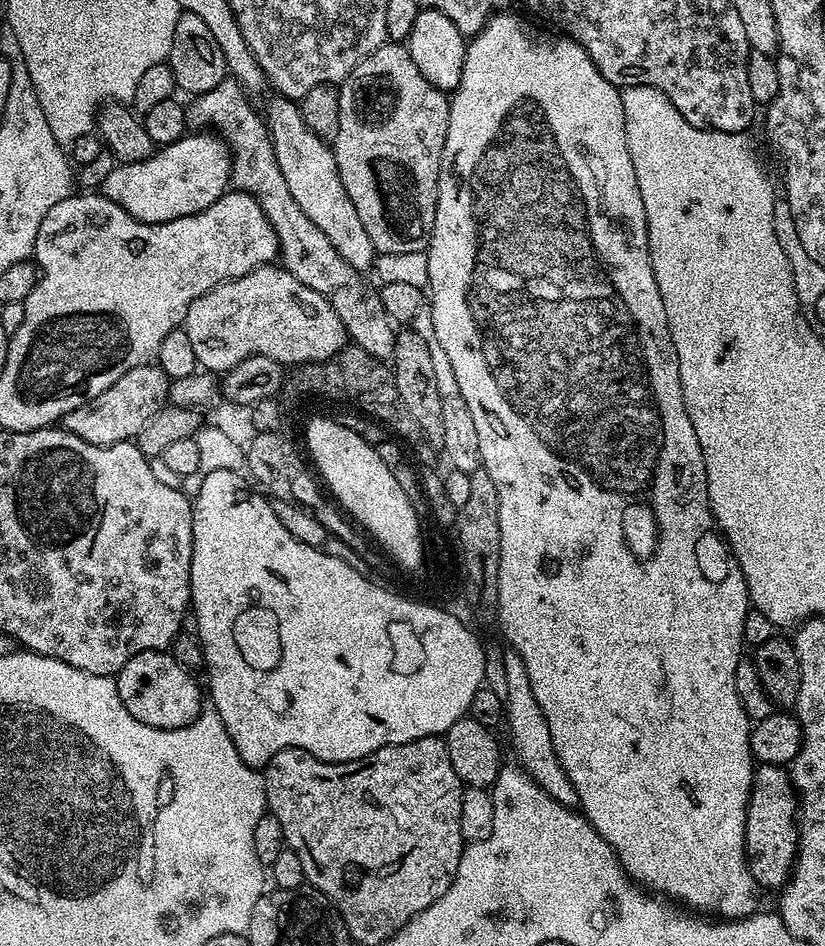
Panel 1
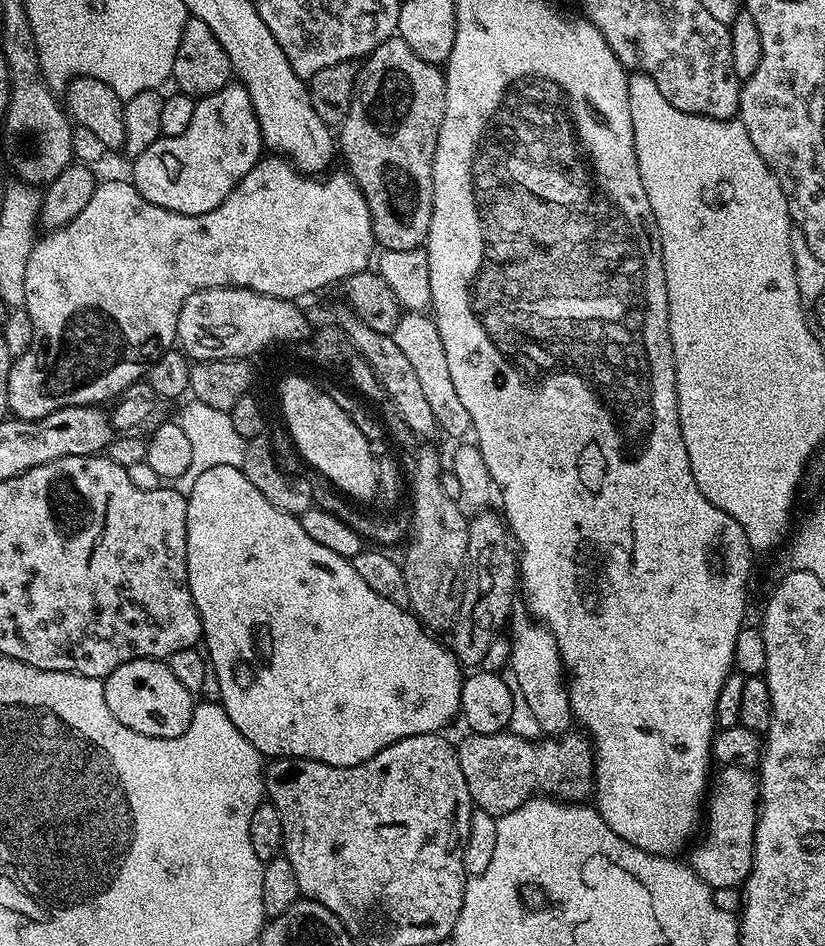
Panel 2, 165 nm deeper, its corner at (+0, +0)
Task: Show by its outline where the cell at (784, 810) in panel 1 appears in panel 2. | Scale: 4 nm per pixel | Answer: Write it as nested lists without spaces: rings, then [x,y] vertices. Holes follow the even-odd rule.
[[[730,766],[721,767],[719,771],[717,776],[715,773],[706,796],[706,821],[702,830],[704,838],[693,848],[692,853],[691,850],[687,853],[686,863],[713,890],[739,889],[752,872],[752,847],[756,841],[756,822],[760,814],[760,786],[757,777],[747,768]]]

